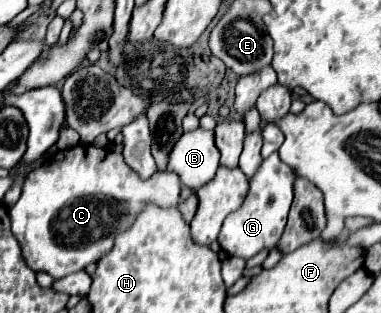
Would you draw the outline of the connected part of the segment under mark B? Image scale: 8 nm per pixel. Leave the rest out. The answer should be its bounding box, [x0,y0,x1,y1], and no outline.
[166,130,218,192]

